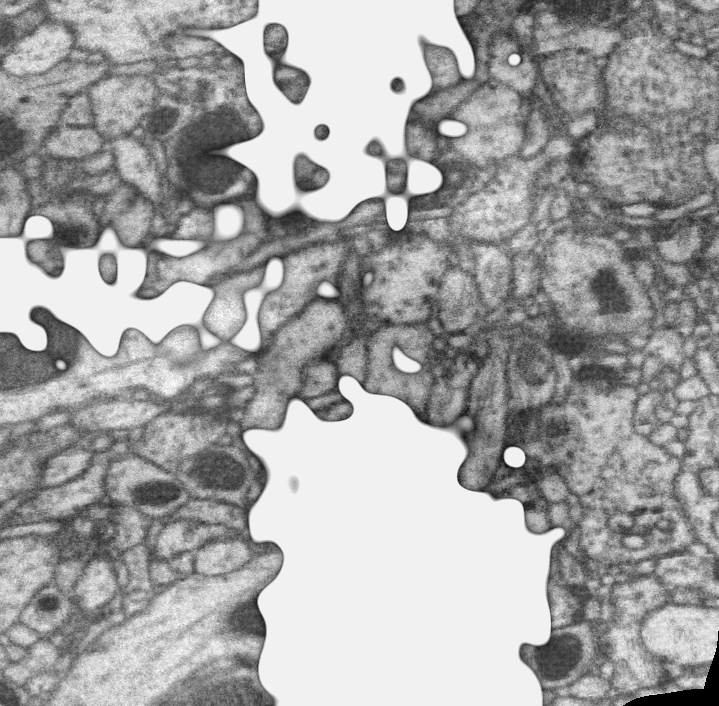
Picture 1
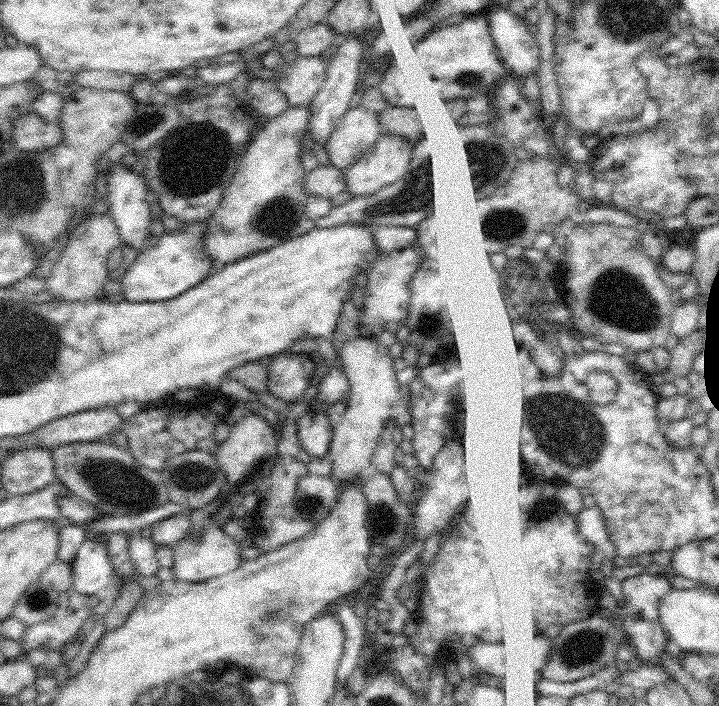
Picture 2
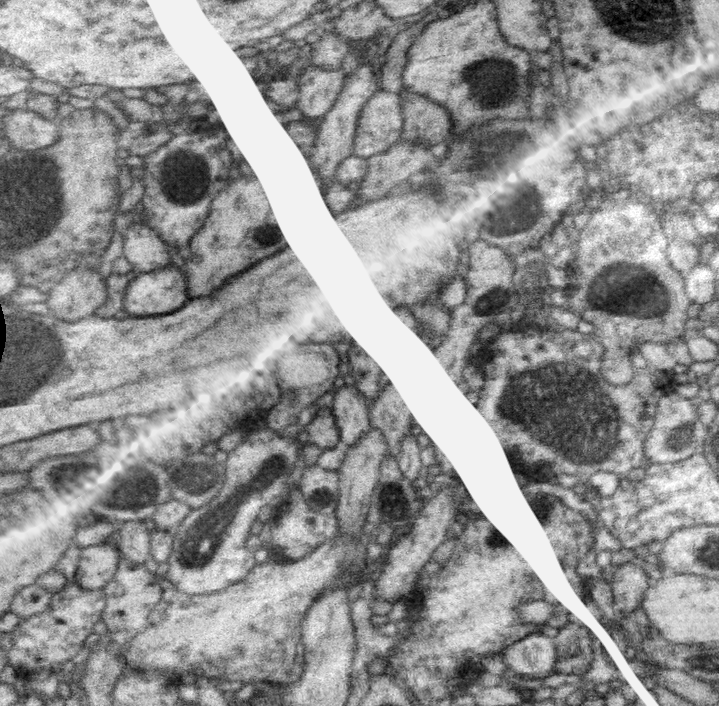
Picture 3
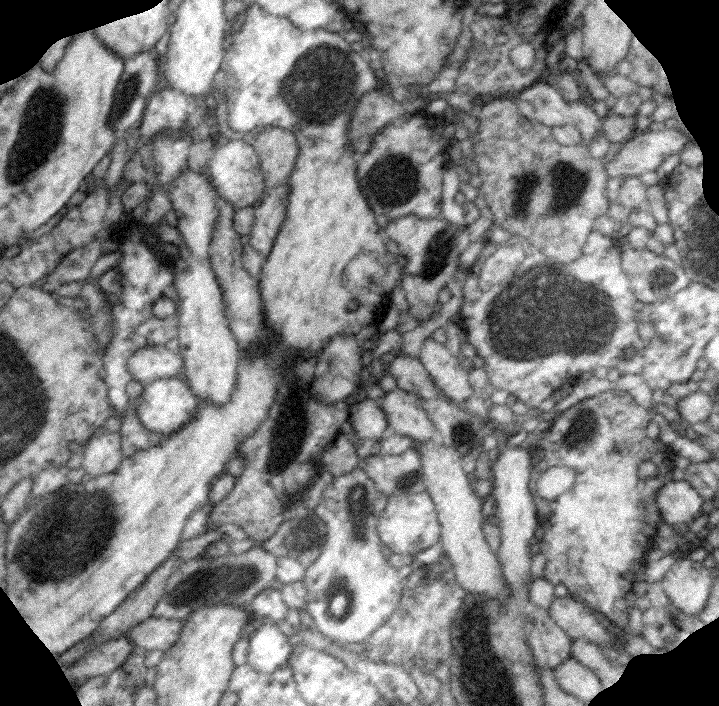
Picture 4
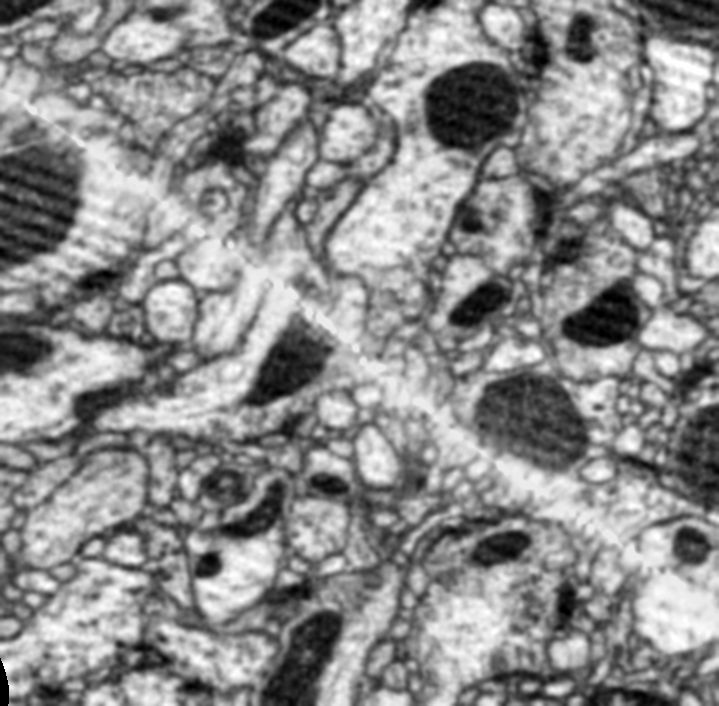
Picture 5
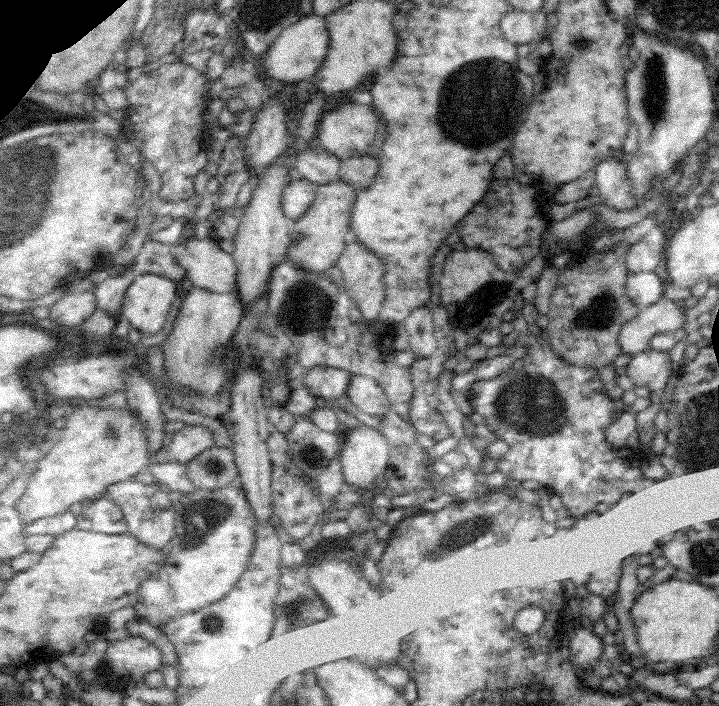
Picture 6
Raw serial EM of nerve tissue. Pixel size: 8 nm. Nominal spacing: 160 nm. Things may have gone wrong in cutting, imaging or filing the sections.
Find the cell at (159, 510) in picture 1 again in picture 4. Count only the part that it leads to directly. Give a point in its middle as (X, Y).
(236, 581)

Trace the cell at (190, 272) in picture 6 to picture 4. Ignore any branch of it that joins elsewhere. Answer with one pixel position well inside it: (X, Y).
(145, 366)

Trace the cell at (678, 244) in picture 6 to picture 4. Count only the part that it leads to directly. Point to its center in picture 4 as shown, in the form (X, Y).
(606, 30)

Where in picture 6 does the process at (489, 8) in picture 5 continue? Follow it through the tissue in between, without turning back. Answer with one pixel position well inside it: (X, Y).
(518, 27)

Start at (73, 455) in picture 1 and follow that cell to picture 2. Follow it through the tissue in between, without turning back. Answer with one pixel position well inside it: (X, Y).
(34, 468)

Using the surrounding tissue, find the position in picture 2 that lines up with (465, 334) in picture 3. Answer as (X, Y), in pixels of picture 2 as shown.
(411, 358)

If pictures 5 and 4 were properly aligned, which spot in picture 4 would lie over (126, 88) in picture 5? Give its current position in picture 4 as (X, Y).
(27, 260)

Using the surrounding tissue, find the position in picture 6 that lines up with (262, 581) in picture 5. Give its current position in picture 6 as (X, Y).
(246, 558)

